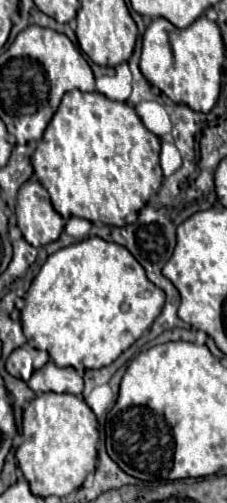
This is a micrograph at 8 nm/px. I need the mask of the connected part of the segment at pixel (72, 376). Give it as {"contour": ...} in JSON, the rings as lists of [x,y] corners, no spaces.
{"contour":[[[51,360],[43,368],[35,370],[27,384],[35,394],[41,394],[41,392],[67,392],[67,394],[79,396],[81,390],[83,390],[83,378],[79,376],[79,372],[75,368],[71,368],[71,366],[59,368]]]}

